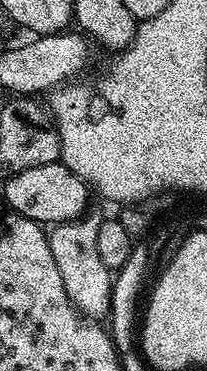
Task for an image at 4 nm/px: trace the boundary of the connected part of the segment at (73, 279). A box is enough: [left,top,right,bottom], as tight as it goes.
[48,215,112,319]

